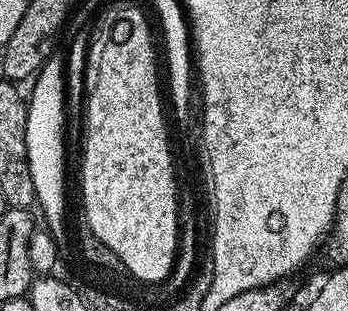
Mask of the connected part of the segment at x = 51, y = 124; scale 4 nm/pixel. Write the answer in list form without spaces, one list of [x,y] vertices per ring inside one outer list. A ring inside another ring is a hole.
[[[55,51],[34,78],[32,95],[26,102],[27,113],[27,159],[30,164],[31,179],[34,180],[36,204],[41,207],[47,225],[46,230],[56,241],[61,241],[61,175],[67,168],[65,161],[65,97],[66,76],[65,57]]]

